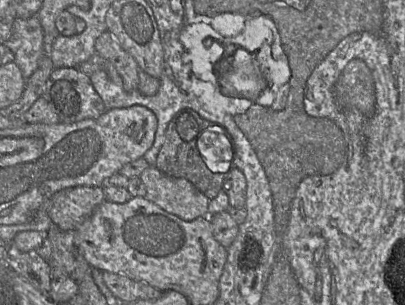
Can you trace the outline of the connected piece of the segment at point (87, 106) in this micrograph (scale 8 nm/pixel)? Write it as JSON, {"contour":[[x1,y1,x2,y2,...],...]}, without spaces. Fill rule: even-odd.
{"contour":[[76,67,54,68,42,96,55,110,60,123,96,119,106,111,90,76]]}

